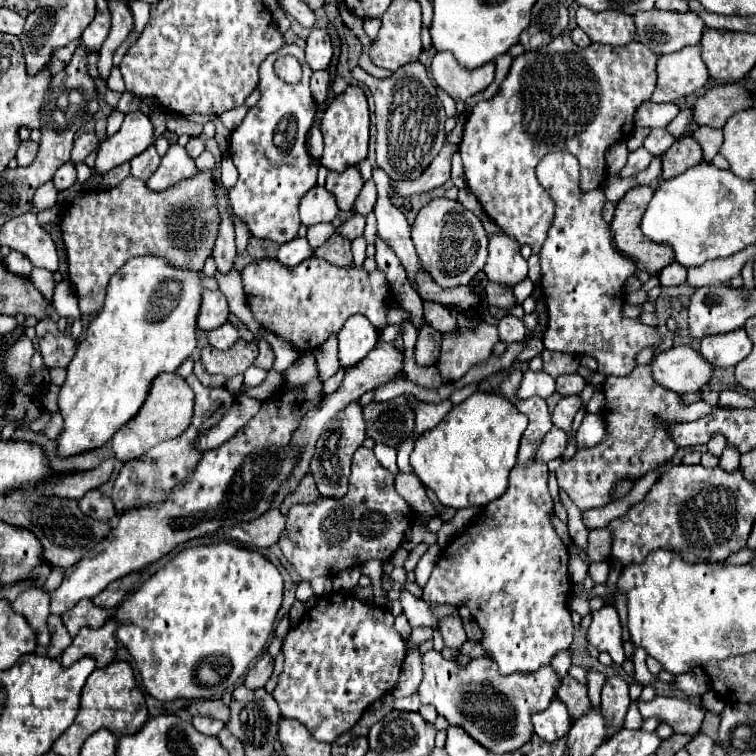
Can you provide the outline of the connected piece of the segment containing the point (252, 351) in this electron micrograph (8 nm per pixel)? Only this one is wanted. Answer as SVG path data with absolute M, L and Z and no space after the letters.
M236 340L228 350L220 352L212 346L202 348L202 364L208 374L222 374L226 378L232 378L236 374L246 372L258 354L256 342L244 342Z

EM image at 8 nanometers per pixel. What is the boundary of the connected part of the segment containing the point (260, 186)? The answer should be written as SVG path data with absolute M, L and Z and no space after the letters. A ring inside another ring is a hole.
M284 44L280 50L270 54L260 64L260 100L252 106L242 120L242 124L230 136L230 158L238 168L238 182L228 190L230 206L238 218L242 218L250 234L266 240L274 240L284 244L296 238L300 218L298 218L298 202L300 198L316 186L318 162L308 154L306 136L314 124L316 102L310 94L310 66L304 60L304 48L298 44ZM292 54L298 58L302 66L302 80L298 84L286 84L274 74L274 62L280 56Z

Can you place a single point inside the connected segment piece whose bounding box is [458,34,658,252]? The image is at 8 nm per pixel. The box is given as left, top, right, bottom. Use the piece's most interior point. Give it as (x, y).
(562, 98)

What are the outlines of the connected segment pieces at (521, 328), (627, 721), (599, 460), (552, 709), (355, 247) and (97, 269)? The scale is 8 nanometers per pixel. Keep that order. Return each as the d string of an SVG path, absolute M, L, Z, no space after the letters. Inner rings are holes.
M506 316L498 322L498 334L500 334L500 340L504 344L512 344L512 342L518 342L518 340L524 340L530 332L526 328L526 324L516 318L516 316Z
M632 700L630 706L628 706L628 712L626 712L626 718L624 718L624 728L632 728L632 730L638 730L642 724L642 716L640 716L640 710L636 706L636 702Z
M648 364L636 366L628 376L622 378L608 376L602 390L606 392L606 406L602 416L608 418L608 426L612 426L612 430L608 430L604 446L596 446L596 450L578 450L570 462L558 466L556 470L558 486L580 508L580 512L608 504L610 492L620 478L642 478L646 472L654 470L658 464L664 464L674 456L678 448L668 438L668 434L664 434L664 430L652 430L652 426L648 426L648 418L652 418L652 414L664 414L664 418L686 422L698 420L700 416L706 416L716 408L702 400L690 406L682 406L676 392L666 390L652 380Z
M552 698L546 710L532 714L534 732L548 742L566 736L570 730L570 724L572 724L572 720L560 698Z
M362 236L354 238L351 241L351 250L353 254L353 263L356 266L362 266L362 262L366 259L366 240Z
M198 172L194 178L182 184L176 184L164 192L154 192L142 180L128 176L126 180L122 180L118 186L110 190L100 190L92 194L78 192L62 214L60 230L62 230L62 240L66 246L66 256L68 256L70 282L74 284L78 292L80 312L94 314L102 310L110 276L118 272L122 264L134 256L160 254L174 266L202 270L216 240L216 206L212 206L212 182L214 178L210 172ZM194 222L202 224L198 228L198 234L194 234L194 228L196 228Z

